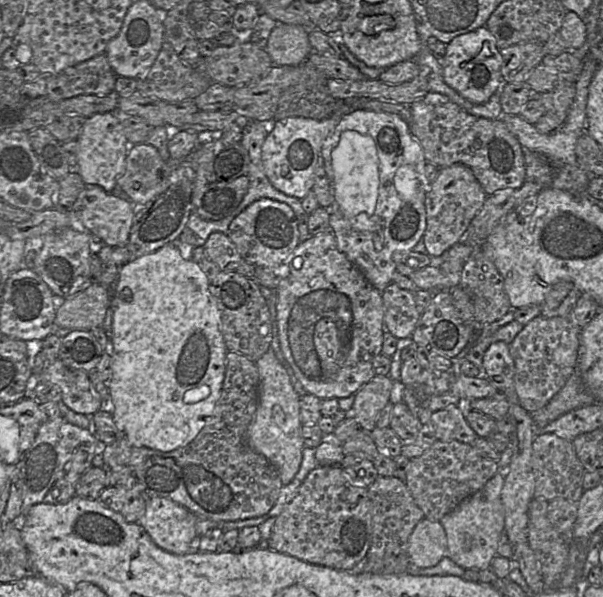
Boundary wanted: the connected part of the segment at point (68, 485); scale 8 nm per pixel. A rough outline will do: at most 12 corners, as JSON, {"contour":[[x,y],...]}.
{"contour":[[56,402],[17,465],[23,516],[74,497],[102,446]]}

